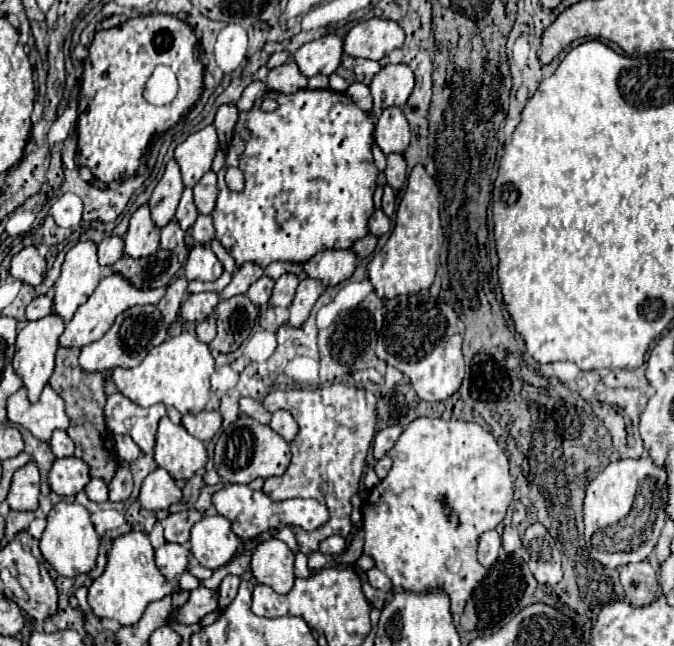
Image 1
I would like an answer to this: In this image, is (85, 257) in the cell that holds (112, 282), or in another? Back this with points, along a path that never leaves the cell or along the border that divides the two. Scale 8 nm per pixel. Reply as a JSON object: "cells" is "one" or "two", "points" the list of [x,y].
{"cells":"two","points":[[65,322],[70,321],[75,311],[83,303],[86,303],[87,299],[95,292],[105,271]]}

